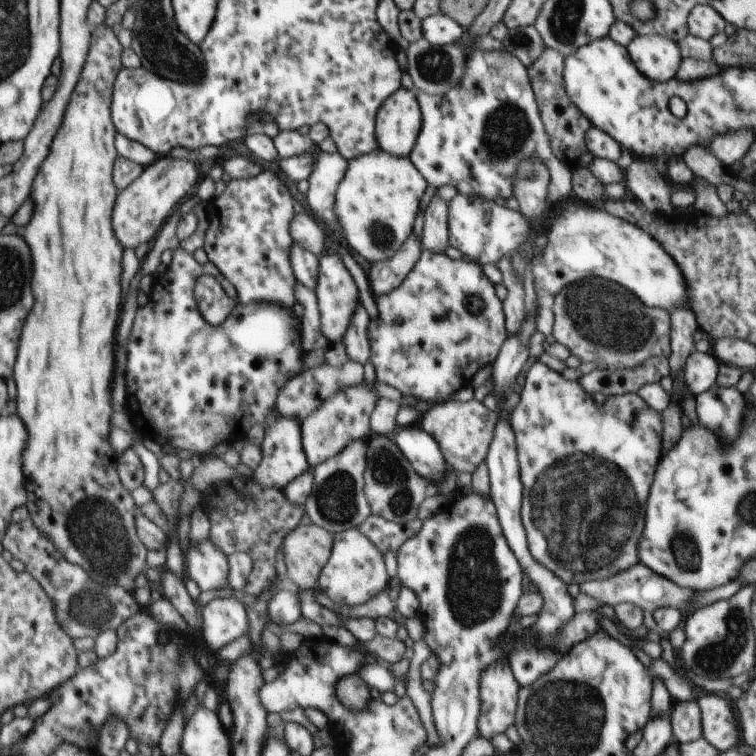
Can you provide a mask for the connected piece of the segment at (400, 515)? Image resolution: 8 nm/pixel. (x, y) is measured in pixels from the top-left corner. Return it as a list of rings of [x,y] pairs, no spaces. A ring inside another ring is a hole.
[[[371,434],[367,442],[367,463],[363,477],[365,495],[368,504],[371,506],[371,514],[405,525],[408,521],[417,518],[420,504],[431,492],[431,481],[422,478],[412,468],[409,460],[404,460],[402,452],[398,450],[398,446],[388,436]],[[404,472],[406,472],[406,478],[404,478]]]

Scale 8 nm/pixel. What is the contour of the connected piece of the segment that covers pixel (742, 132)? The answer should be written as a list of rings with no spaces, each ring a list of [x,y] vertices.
[[[740,129],[737,132],[730,131],[715,136],[708,148],[728,167],[735,162],[741,162],[744,155],[750,150],[754,138],[754,133],[751,134],[746,129]]]

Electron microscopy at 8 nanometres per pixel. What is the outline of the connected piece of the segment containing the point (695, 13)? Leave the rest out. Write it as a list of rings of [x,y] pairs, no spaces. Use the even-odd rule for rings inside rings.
[[[696,5],[688,15],[689,34],[710,41],[712,36],[724,32],[726,20],[708,5]]]

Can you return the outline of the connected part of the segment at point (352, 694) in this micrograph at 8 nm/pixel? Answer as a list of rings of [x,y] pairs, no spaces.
[[[355,673],[342,677],[337,682],[336,694],[344,708],[359,713],[367,707],[369,702],[373,701],[374,691],[370,689],[370,686],[359,677],[358,673]]]

